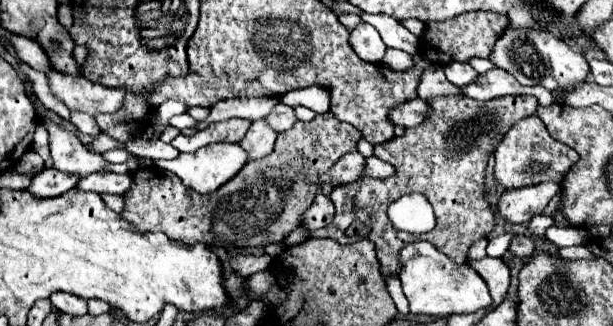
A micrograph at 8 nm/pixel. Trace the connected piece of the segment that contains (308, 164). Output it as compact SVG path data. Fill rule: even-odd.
M331 111L317 113L313 121L297 121L289 131L279 133L271 155L259 161L247 161L235 179L229 179L223 187L219 187L219 191L213 191L211 195L199 195L191 191L171 171L159 167L147 167L143 171L137 169L133 173L135 187L131 187L131 191L125 195L125 209L121 217L133 223L139 231L161 231L169 239L181 241L185 245L203 243L207 247L265 247L269 243L283 241L303 223L303 213L315 201L319 177L327 173L329 167L333 167L345 153L357 151L359 139L363 139L361 131L339 121Z

